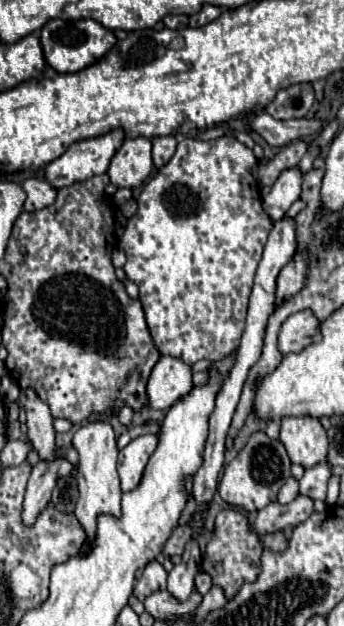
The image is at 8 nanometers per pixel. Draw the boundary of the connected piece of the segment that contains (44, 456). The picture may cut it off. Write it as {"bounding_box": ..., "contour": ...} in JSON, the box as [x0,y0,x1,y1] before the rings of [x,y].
{"bounding_box":[20,389,58,461],"contour":[[[24,389],[20,399],[28,415],[28,441],[38,451],[40,461],[54,459],[54,455],[58,455],[58,447],[56,447],[56,431],[52,427],[54,417],[50,415],[48,405],[42,403],[32,389]]]}

